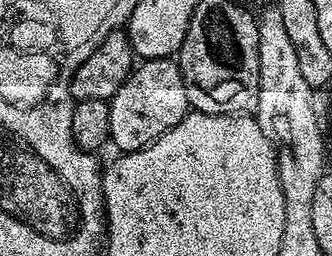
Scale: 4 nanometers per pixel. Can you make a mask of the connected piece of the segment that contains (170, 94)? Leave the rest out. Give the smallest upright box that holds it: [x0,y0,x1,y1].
[108,58,190,153]

